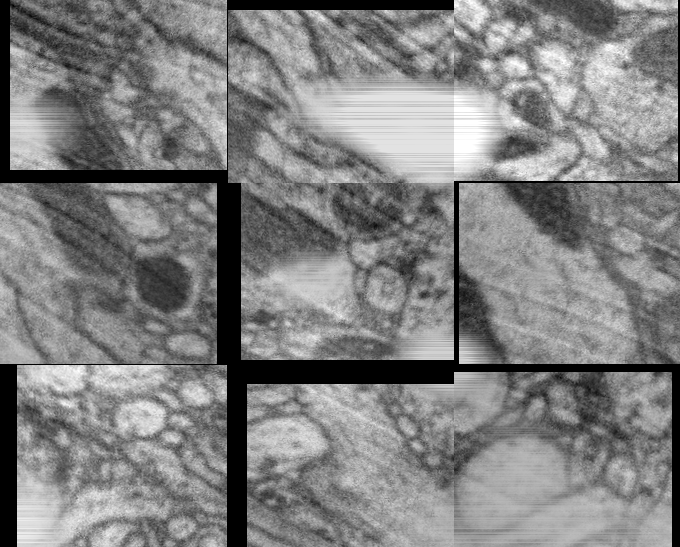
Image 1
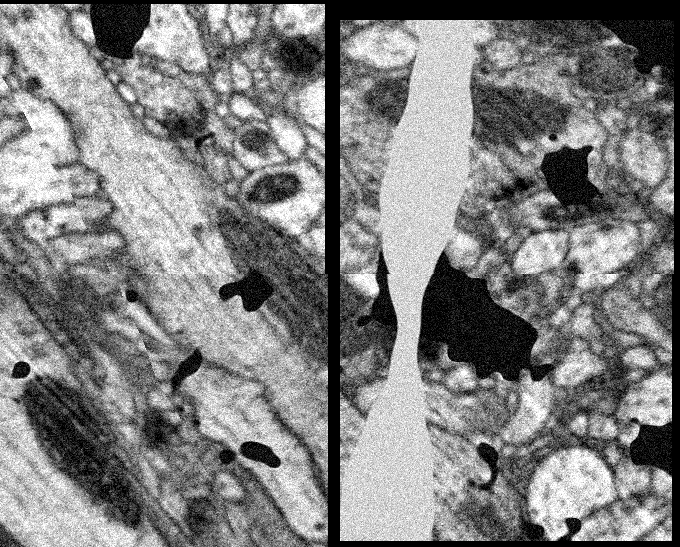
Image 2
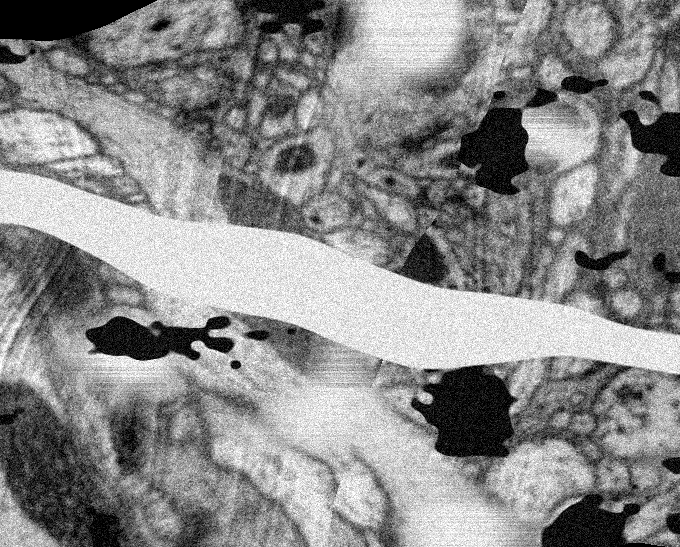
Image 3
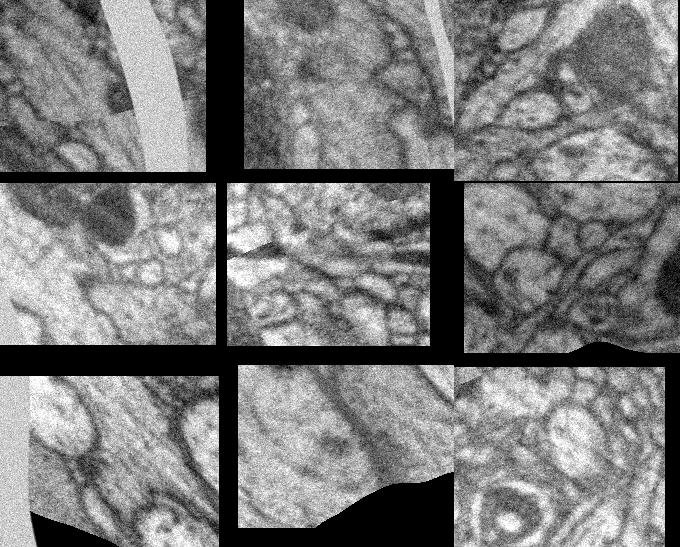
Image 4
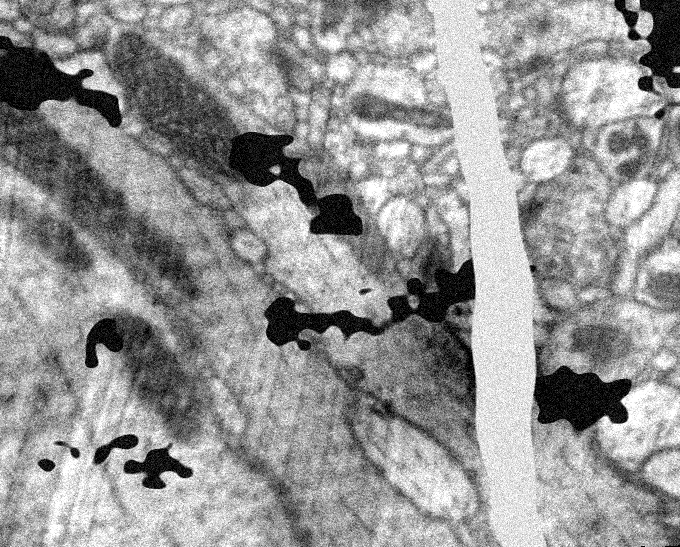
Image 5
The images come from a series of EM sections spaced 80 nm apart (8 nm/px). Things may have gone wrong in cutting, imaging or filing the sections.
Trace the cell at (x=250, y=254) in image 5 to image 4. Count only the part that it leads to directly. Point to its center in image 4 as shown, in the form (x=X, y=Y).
(x=84, y=160)

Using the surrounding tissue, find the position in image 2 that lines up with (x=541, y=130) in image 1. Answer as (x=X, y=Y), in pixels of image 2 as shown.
(x=276, y=172)

